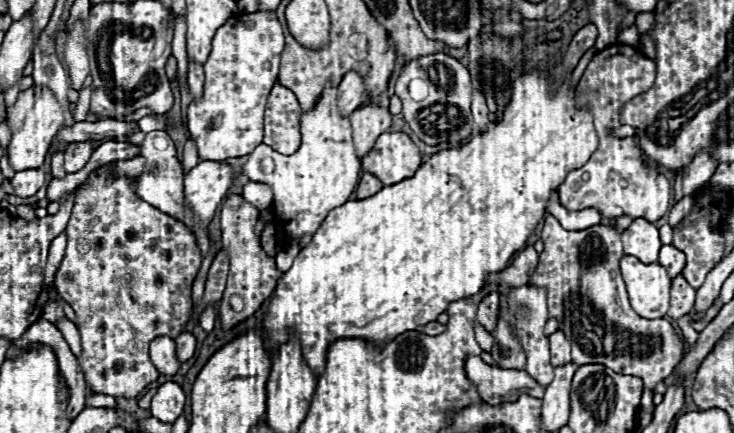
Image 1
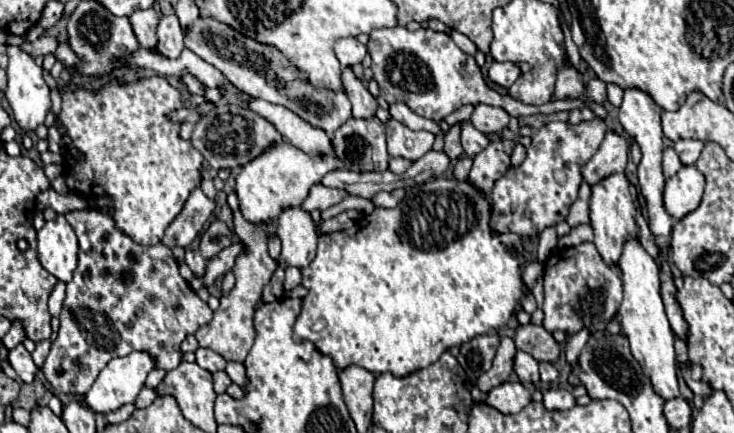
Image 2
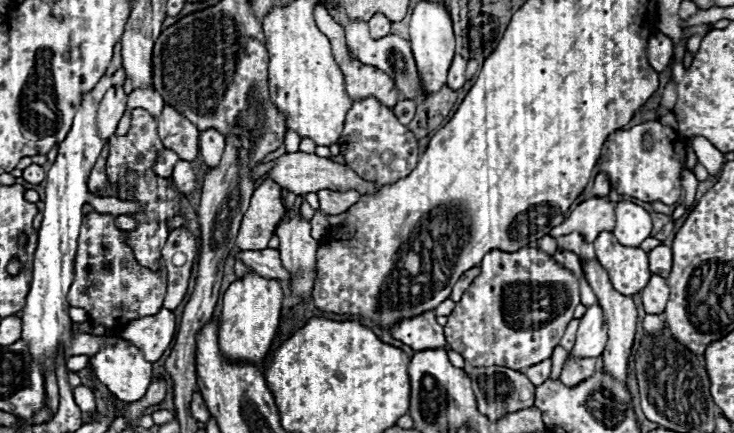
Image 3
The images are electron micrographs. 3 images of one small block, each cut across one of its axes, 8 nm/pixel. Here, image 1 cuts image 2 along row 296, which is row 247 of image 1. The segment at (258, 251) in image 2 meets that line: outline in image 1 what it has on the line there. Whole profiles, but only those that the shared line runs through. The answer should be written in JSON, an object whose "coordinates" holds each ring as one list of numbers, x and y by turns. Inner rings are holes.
{"coordinates":[[240,194,228,195,223,201,220,211,221,243,222,250,226,250,226,256,230,262,226,292,218,306,218,316,220,316,220,324,224,330,232,330,234,326,238,326,246,318,250,318,262,306,262,302,272,296,276,282,282,276,282,272,274,264,274,258,268,256,256,240,254,226,258,222,258,216,260,216,260,212,252,204,248,204],[230,296,242,296,242,300,244,300,242,312,232,310]]}

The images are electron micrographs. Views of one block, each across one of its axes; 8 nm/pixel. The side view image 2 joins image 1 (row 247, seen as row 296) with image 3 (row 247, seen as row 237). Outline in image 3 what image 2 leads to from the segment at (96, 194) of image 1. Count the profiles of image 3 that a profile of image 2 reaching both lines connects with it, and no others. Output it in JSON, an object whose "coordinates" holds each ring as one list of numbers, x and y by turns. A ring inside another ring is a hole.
{"coordinates":[[92,212,84,218,74,258,74,282,68,292,70,306,84,308,94,324,114,330,130,320,156,314,162,308,164,294,166,282,158,272,150,272,134,260,124,232,114,226,114,216]]}

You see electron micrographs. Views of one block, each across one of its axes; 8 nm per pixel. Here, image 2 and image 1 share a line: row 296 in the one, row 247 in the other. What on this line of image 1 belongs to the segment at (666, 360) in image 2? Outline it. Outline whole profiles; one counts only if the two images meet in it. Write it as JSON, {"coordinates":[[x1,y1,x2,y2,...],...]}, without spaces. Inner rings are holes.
{"coordinates":[[636,218,624,232,622,232,624,254,636,256,644,264,652,264,658,260,658,252,662,242,658,238,658,228,648,220]]}

